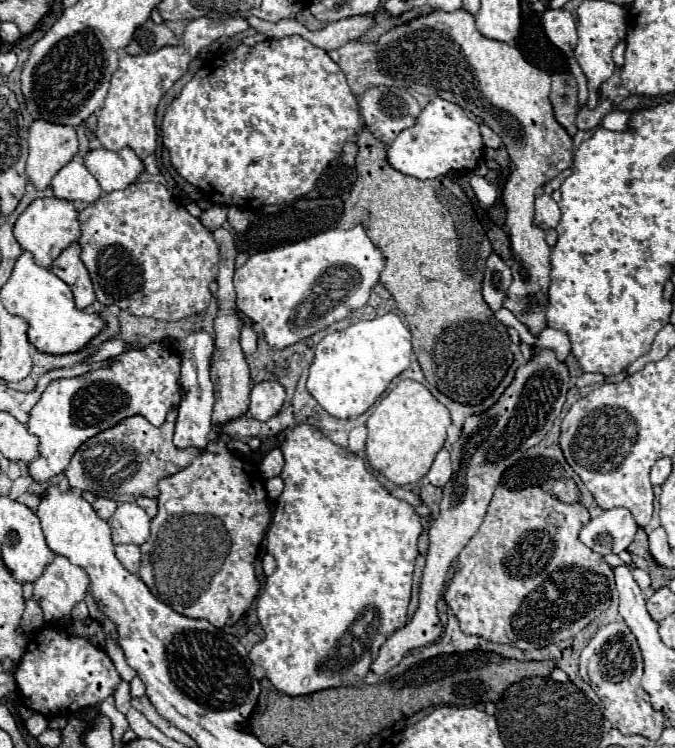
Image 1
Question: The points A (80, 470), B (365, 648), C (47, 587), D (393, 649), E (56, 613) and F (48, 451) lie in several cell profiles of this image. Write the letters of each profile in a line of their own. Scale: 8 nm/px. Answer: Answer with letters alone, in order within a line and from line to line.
A
B
C E
D
F

